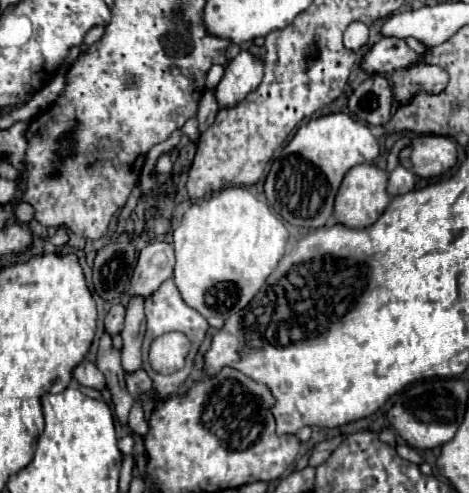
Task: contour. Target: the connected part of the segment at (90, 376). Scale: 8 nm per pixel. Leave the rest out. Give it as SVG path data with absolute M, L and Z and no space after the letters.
M81 361L75 369L73 369L73 379L79 383L79 385L85 385L85 387L93 387L97 391L103 391L105 389L105 377L103 373L95 367L95 363L91 361Z

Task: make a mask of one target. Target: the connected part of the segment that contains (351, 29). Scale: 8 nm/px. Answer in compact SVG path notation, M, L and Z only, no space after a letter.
M351 23L345 31L345 37L343 37L343 45L347 49L353 49L353 51L359 51L365 43L367 43L367 35L369 35L369 27L365 23Z

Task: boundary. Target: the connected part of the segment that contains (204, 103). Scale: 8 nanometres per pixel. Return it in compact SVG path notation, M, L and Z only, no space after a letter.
M209 89L203 93L203 99L199 103L199 129L201 129L201 133L215 121L217 113L219 113L219 103L215 99L215 91Z

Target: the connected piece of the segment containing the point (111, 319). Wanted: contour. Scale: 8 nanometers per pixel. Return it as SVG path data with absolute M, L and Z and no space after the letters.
M115 305L111 307L111 311L105 317L105 331L113 337L119 335L123 329L123 319L125 319L125 307L123 305Z

